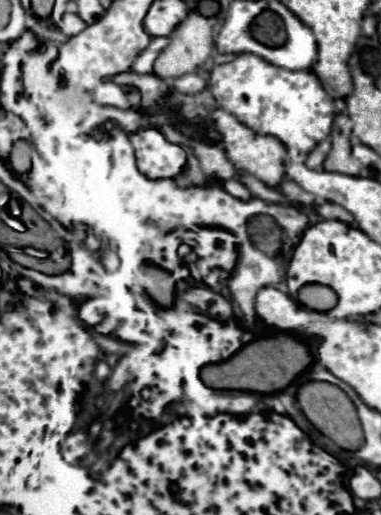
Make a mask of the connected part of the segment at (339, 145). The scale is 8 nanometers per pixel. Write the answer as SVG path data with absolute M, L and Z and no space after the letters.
M339 114L335 118L335 126L331 130L331 152L327 154L327 158L323 162L323 168L329 170L329 172L359 176L361 164L351 156L351 144L349 144L347 134L351 134L351 126Z

